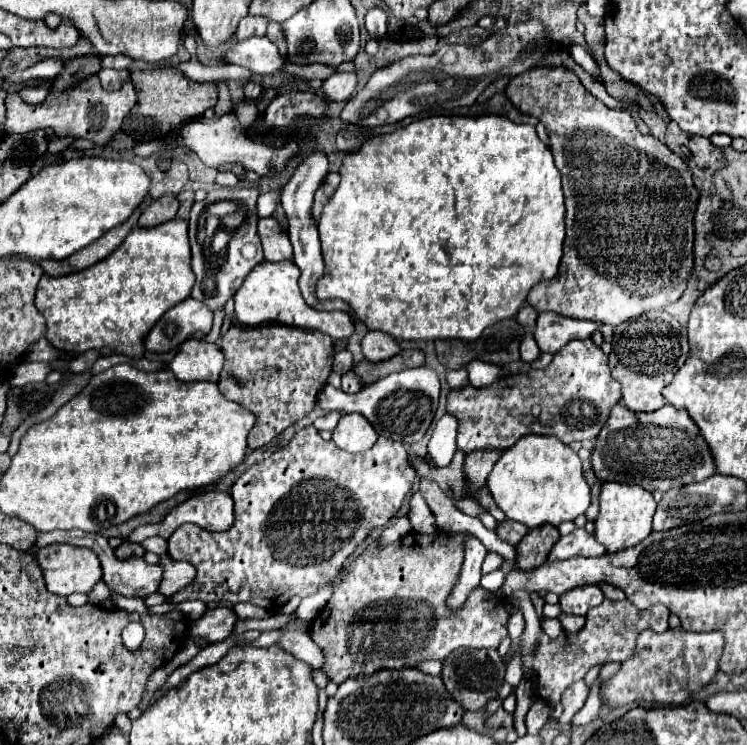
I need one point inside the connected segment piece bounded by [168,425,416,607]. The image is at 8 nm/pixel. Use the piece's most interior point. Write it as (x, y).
(300, 514)

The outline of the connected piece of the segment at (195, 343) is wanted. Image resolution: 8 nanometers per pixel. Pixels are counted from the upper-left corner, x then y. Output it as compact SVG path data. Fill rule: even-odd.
M190 339L180 345L176 357L170 361L172 373L180 381L212 381L216 383L224 367L224 355L214 343Z

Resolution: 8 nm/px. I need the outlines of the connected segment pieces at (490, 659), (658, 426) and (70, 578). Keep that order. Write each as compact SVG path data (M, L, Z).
M458 649L444 661L442 679L448 693L460 701L468 711L484 711L486 705L498 697L498 687L504 683L506 665L496 649Z
M616 403L612 407L608 421L604 423L604 429L596 437L596 447L592 451L592 471L602 483L638 481L638 485L650 493L654 491L666 493L676 485L690 485L694 481L704 481L706 477L712 477L716 473L716 465L712 461L712 451L708 449L708 443L704 441L704 437L700 437L700 429L696 429L692 417L688 417L688 411L676 409L672 405L664 405L662 409L652 413L632 413L622 403Z
M50 545L36 551L36 559L44 569L50 593L68 597L72 593L90 593L102 581L100 559L94 551L72 545Z

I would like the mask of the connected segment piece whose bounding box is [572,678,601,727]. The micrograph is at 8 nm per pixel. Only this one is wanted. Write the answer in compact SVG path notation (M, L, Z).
M597 678L590 687L590 693L584 707L574 715L572 719L572 727L576 725L584 725L584 723L590 723L594 719L598 719L601 712L601 700L600 700L600 680Z

